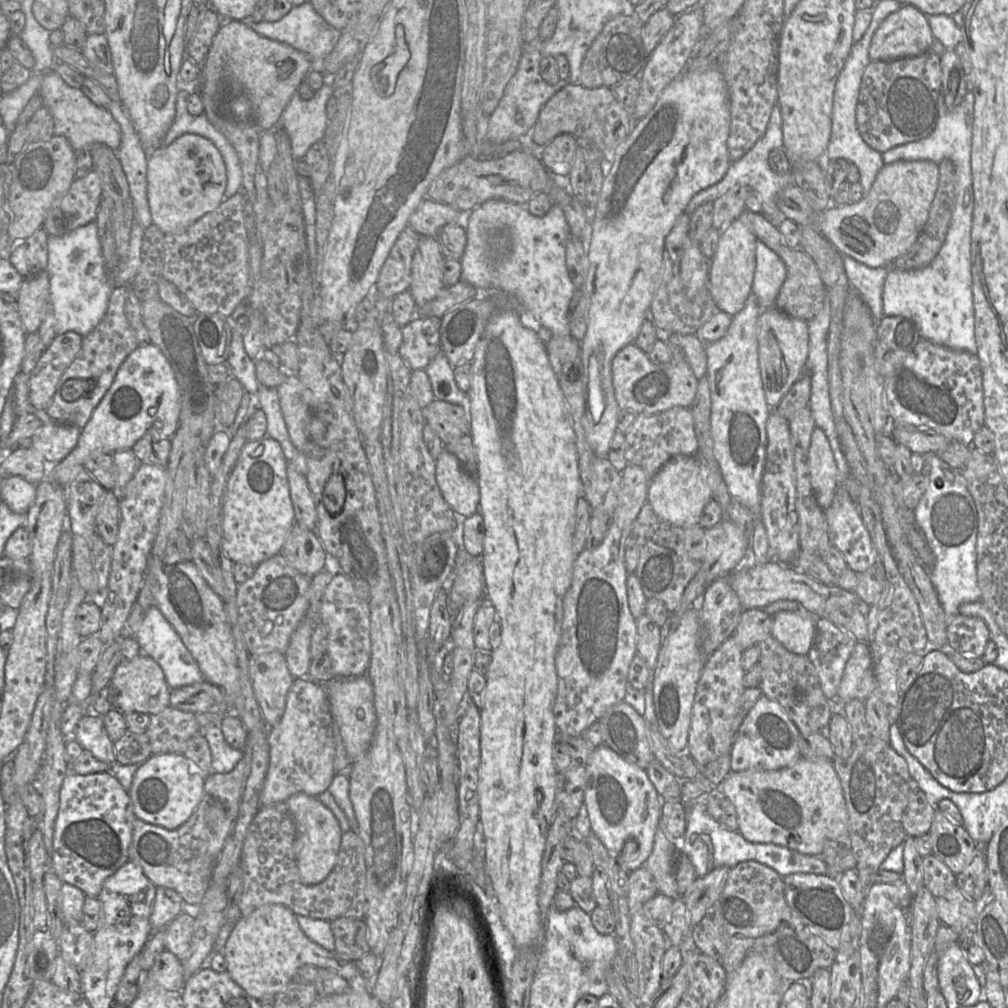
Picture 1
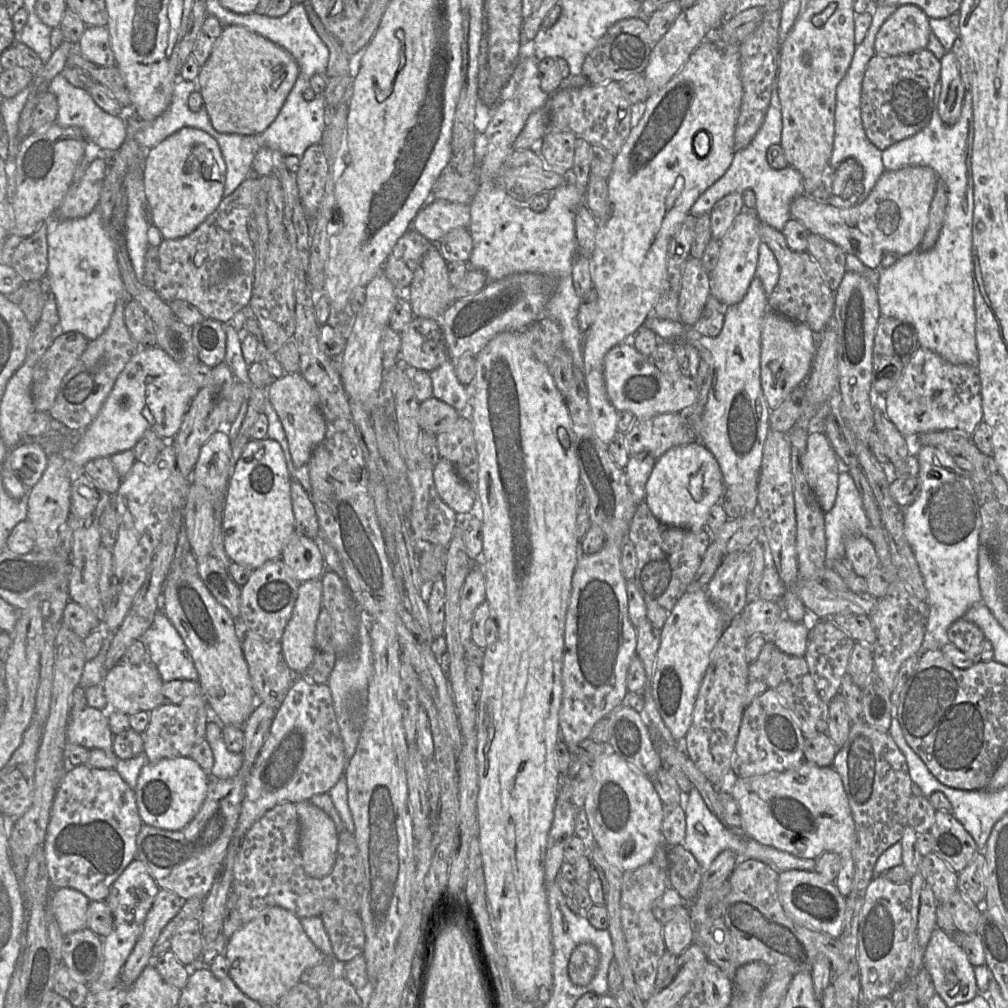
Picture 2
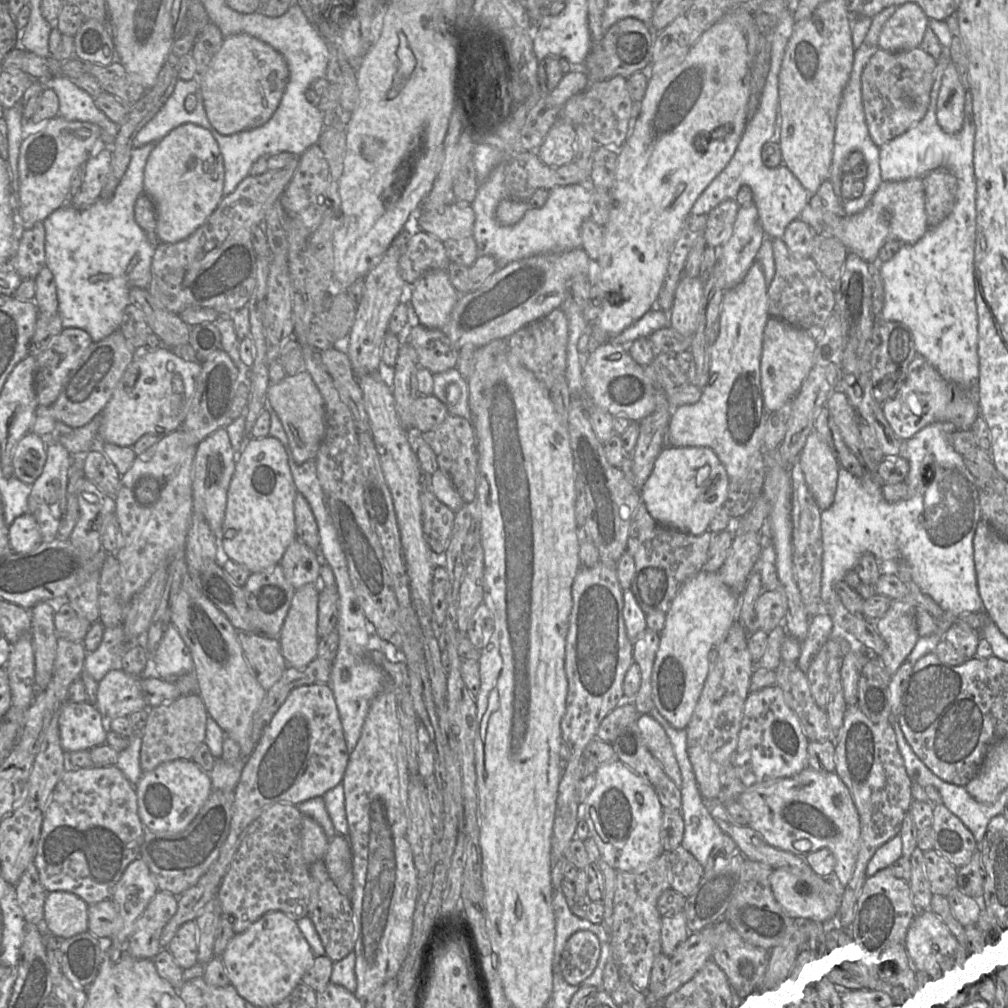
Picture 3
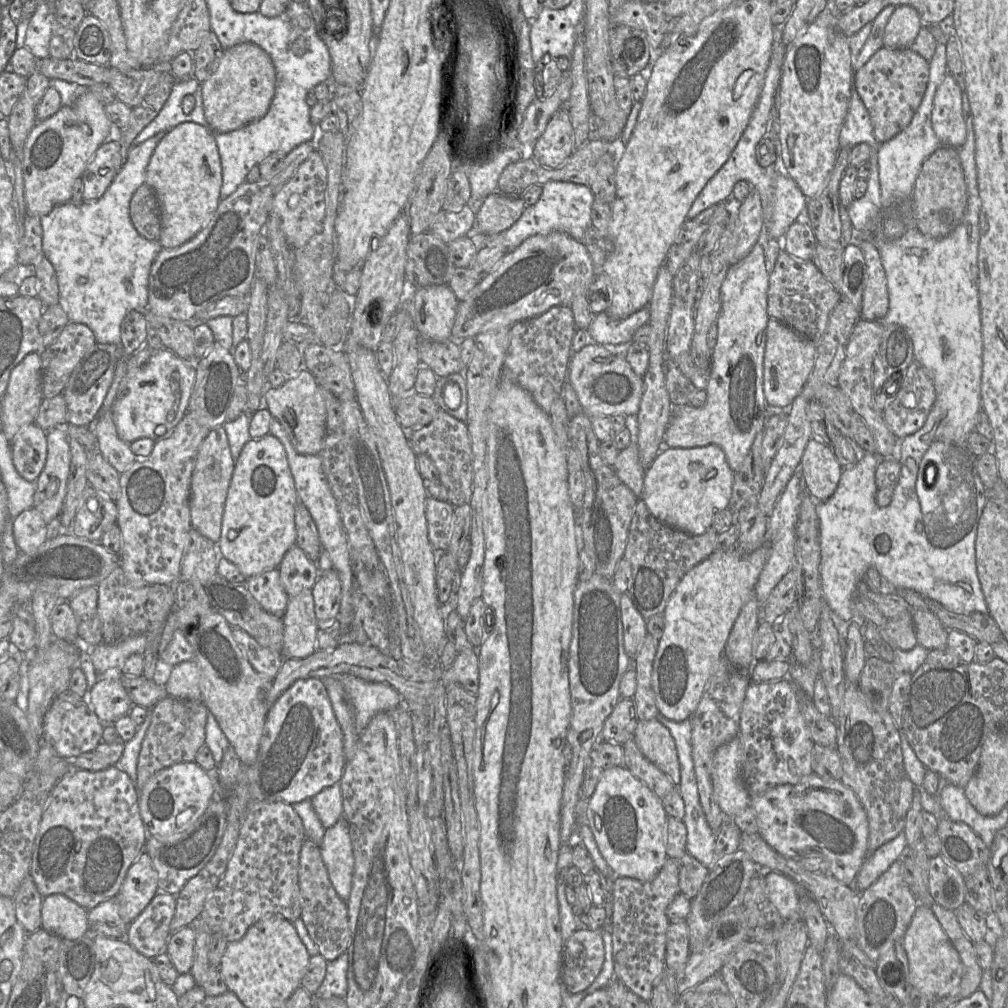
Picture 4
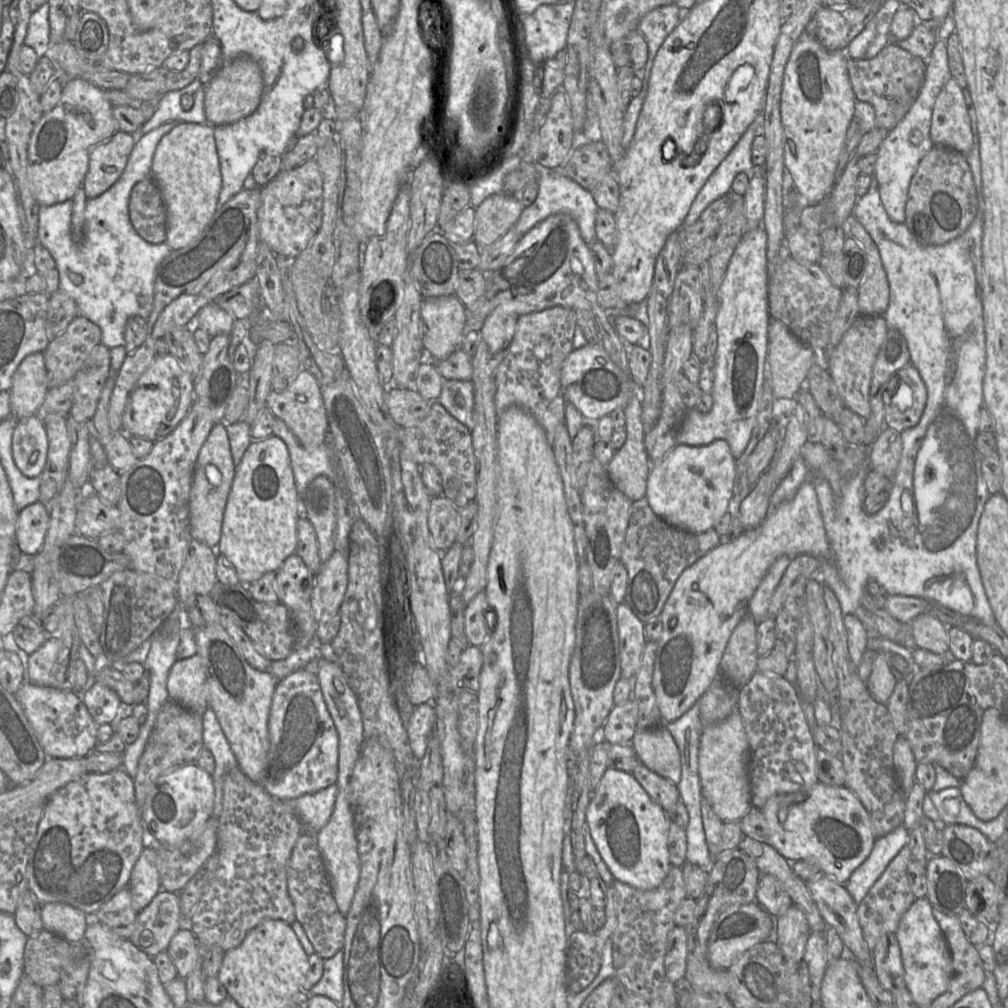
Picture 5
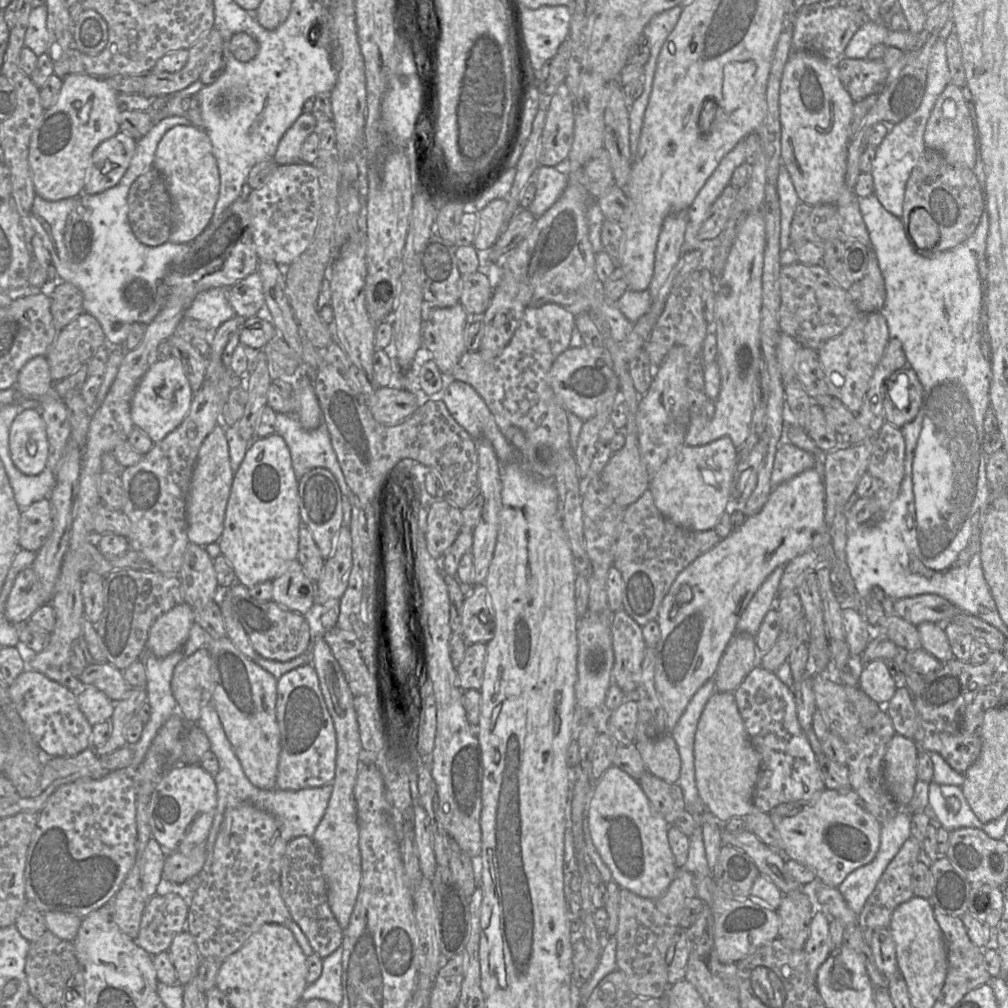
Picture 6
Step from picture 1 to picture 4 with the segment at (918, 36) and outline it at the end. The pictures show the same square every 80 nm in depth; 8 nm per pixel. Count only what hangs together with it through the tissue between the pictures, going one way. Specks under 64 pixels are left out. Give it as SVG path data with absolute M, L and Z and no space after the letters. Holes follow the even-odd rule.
M896 6L884 30L883 46L891 49L910 48L923 22L911 6Z

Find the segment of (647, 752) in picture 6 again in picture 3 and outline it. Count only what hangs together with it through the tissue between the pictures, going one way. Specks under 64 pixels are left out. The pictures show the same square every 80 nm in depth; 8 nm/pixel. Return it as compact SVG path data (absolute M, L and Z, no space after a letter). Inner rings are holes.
M641 714L637 719L637 726L651 754L661 764L666 775L680 788L681 771L664 728L649 714Z

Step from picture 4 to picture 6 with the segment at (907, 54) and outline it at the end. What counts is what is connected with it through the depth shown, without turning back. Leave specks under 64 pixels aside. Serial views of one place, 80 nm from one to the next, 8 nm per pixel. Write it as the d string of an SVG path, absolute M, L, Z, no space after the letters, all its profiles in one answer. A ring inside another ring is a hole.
M887 47L884 56L878 60L843 58L835 64L839 78L854 103L871 95L878 96L886 84L890 69L903 56L903 53L904 51L895 47Z

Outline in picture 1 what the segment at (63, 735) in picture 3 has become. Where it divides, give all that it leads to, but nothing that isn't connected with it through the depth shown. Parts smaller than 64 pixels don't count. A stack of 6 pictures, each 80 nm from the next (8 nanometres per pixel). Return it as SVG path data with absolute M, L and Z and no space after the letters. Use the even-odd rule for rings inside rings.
M86 712L79 720L71 735L84 750L110 766L118 764L115 758L114 742L105 729L103 716L94 712Z

